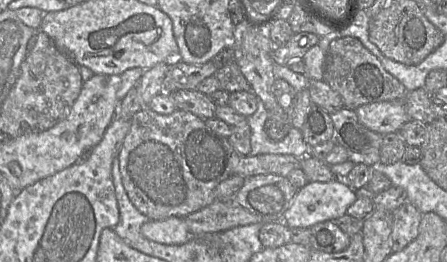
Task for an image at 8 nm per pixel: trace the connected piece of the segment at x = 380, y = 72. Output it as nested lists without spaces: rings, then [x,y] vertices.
[[[343,37],[331,41],[326,52],[324,79],[340,94],[345,108],[355,110],[361,105],[383,102],[403,101],[407,90],[392,76],[358,38]]]

